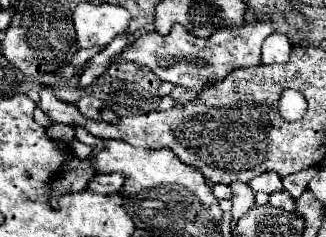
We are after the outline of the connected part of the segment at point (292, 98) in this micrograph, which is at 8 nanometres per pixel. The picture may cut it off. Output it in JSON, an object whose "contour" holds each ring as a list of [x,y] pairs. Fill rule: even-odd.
{"contour":[[[284,91],[280,99],[280,113],[288,121],[298,121],[306,113],[306,99],[298,91]]]}

